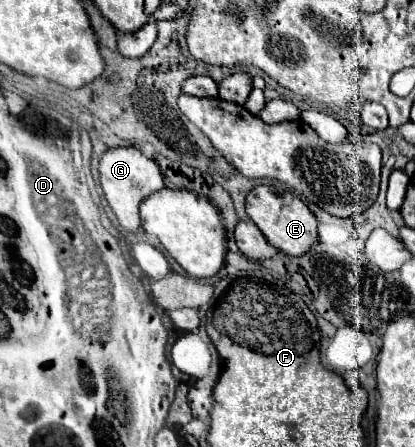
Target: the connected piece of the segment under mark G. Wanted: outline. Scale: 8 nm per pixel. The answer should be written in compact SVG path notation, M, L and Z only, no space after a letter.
M114 147L102 155L98 171L100 171L100 185L104 191L106 203L116 215L118 223L126 231L138 231L140 229L140 215L138 215L140 201L164 187L164 177L158 165L146 155L142 155L136 147Z

